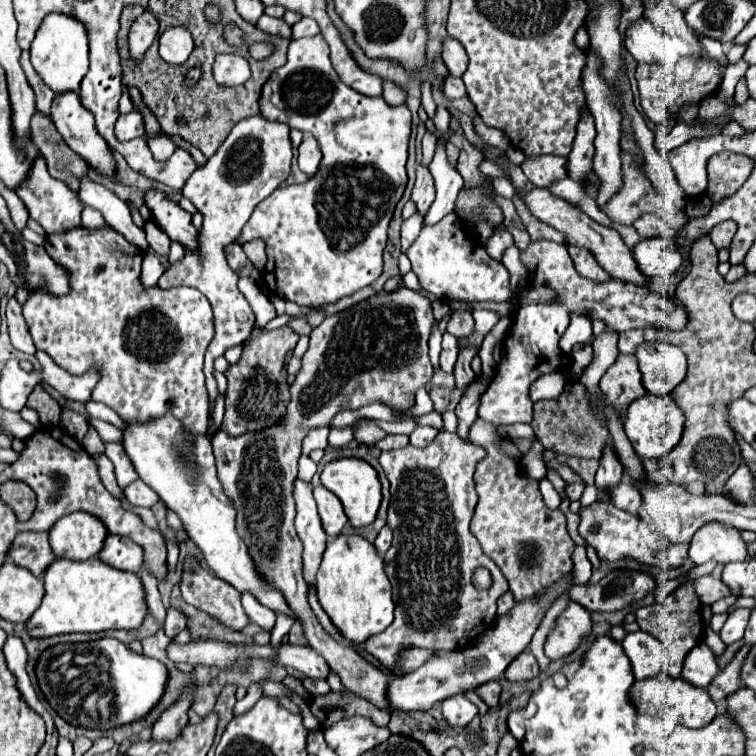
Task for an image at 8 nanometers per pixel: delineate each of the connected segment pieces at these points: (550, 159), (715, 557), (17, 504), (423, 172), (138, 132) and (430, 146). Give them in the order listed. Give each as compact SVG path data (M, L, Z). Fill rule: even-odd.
M539 156L539 158L529 158L521 164L525 176L535 184L535 186L551 186L555 180L563 180L567 176L565 172L565 158L561 156Z
M719 522L701 526L689 546L689 560L697 566L711 560L725 566L729 562L743 562L745 558L747 544L743 542L741 532L733 526Z
M7 482L1 486L1 498L15 510L15 516L25 522L35 510L35 492L21 482Z
M419 166L417 168L417 180L415 180L415 188L411 194L413 204L417 206L417 212L425 218L427 208L433 204L435 200L435 184L433 184L433 176L427 168Z
M135 108L131 110L129 114L121 114L117 118L117 124L115 124L115 136L117 140L133 140L137 136L143 136L145 134L145 124L143 124L143 116L141 112Z
M427 131L422 139L422 154L423 159L421 164L423 166L428 166L434 156L436 148L436 137L431 132Z

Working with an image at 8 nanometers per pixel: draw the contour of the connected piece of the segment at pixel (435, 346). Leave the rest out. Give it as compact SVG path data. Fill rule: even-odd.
M435 320L435 328L431 328L431 338L429 338L429 358L435 368L439 368L439 352L441 352L441 332L439 332L439 322Z

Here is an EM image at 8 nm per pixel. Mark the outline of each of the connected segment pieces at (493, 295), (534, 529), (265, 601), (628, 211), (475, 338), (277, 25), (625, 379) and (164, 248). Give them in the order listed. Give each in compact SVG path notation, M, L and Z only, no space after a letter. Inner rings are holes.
M453 212L433 226L423 226L419 238L407 250L407 256L401 254L399 257L398 267L401 274L408 273L413 264L413 272L417 274L421 288L435 294L437 298L467 300L467 302L511 300L507 268L489 258L489 254L481 248L481 244L477 244L475 234L469 234L469 230L465 230L461 220Z
M477 418L471 426L469 440L483 446L487 452L475 470L479 504L471 520L471 532L479 540L483 552L499 566L507 578L513 600L539 596L539 592L547 592L551 582L561 580L567 576L567 572L573 570L571 556L575 542L569 536L567 518L561 510L549 510L545 506L539 492L539 482L523 476L521 462L497 446L497 440L501 440L497 426Z
M167 414L145 424L125 422L121 446L125 448L125 454L135 466L139 478L159 494L169 510L179 516L187 536L199 546L203 560L221 580L229 582L239 592L253 594L259 604L273 610L275 614L295 618L295 612L291 612L289 604L283 600L283 594L277 588L269 588L269 584L259 576L245 542L235 530L235 508L225 496L217 478L211 442L205 434L191 436L191 432L187 432L183 424L175 420L175 416ZM199 440L205 440L205 448L201 448ZM201 454L205 454L205 460Z
M621 152L621 160L625 174L623 188L601 210L615 222L631 226L641 214L655 212L659 198L649 178L641 170L631 168L631 156Z
M475 310L473 318L475 318L475 334L469 336L469 340L481 344L487 333L501 320L501 314L493 310Z
M261 16L259 18L259 22L257 22L257 26L263 30L263 32L267 32L267 34L279 34L279 36L283 36L283 38L289 38L291 36L291 26L283 20L283 18L271 18L271 16Z
M619 354L615 364L603 374L599 388L603 388L607 406L619 410L619 416L625 416L627 406L633 400L647 394L641 384L641 372L637 368L637 358Z
M147 220L145 222L145 234L147 234L147 242L149 246L159 254L159 256L167 256L169 254L169 236L153 222L153 220Z

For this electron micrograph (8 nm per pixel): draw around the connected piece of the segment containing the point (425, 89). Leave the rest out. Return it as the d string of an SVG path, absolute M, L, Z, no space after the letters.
M427 82L421 84L421 92L423 92L423 108L425 108L427 116L433 118L433 116L435 116L435 108L437 108L437 104L435 104L435 100L433 100L433 94L431 94L431 88L429 88Z

